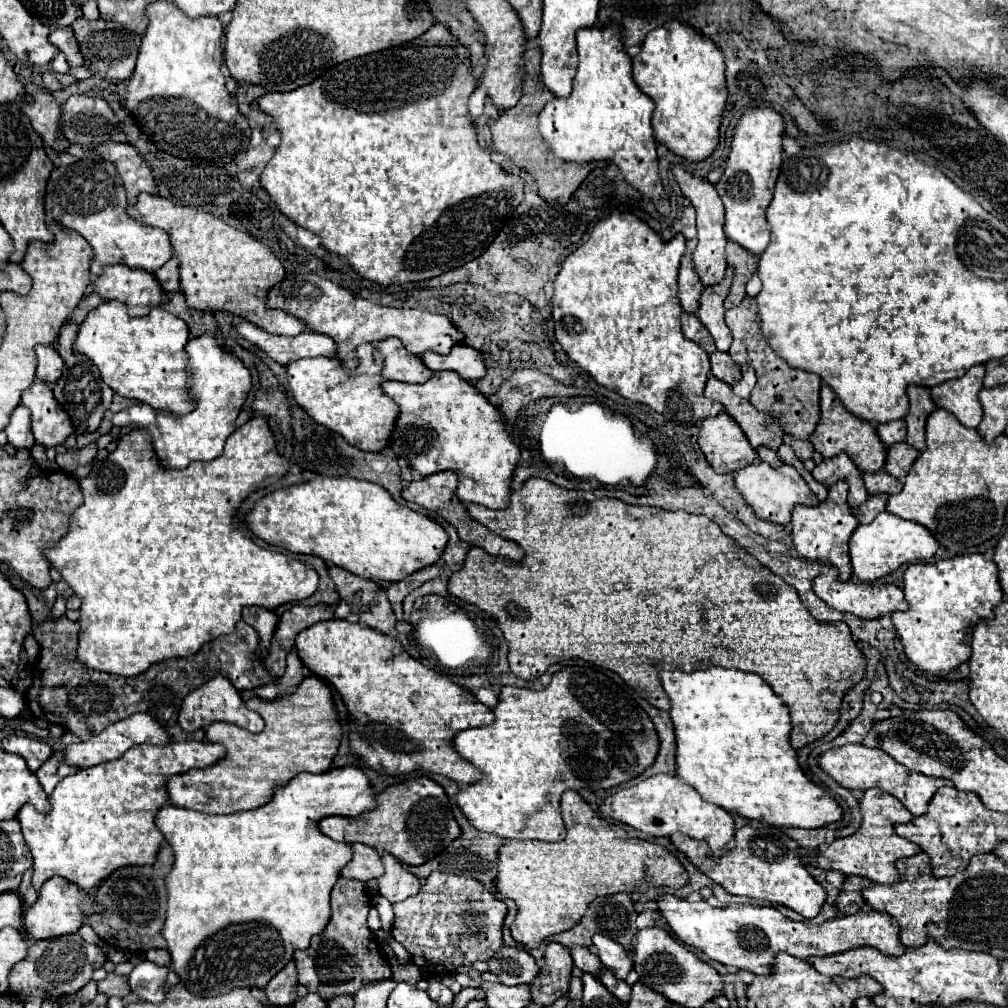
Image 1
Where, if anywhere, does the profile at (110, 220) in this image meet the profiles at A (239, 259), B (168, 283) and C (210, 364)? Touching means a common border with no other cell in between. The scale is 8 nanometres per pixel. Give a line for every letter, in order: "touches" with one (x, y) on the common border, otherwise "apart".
A: touches (151, 226)
B: touches (161, 266)
C: apart

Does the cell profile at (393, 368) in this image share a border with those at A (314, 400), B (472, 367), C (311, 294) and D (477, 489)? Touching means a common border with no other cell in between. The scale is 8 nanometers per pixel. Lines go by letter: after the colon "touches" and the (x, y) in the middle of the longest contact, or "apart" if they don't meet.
A: touches (382, 360)
B: touches (425, 365)
C: touches (400, 342)
D: touches (409, 382)

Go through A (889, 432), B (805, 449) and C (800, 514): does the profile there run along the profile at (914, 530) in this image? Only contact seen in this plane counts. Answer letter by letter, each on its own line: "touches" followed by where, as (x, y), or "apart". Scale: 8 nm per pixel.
A: apart
B: apart
C: touches (848, 550)

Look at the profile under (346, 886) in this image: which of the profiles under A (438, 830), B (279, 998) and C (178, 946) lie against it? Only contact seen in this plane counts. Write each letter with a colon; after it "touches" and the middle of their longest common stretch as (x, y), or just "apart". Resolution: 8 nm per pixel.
A: apart
B: touches (296, 971)
C: touches (326, 923)

